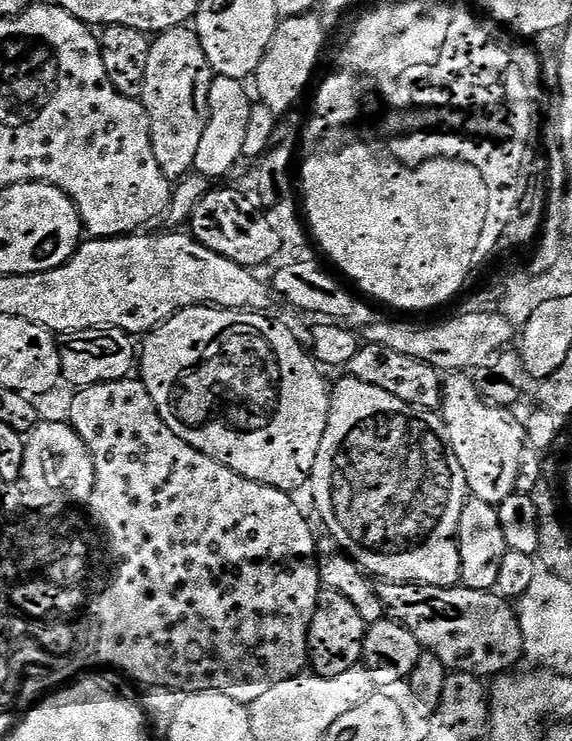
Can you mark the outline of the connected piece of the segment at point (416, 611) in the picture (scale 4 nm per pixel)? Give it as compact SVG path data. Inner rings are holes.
M391 582L377 583L375 590L387 615L410 630L410 634L418 638L421 649L437 656L452 672L495 678L515 669L515 664L524 656L524 638L517 609L495 591Z

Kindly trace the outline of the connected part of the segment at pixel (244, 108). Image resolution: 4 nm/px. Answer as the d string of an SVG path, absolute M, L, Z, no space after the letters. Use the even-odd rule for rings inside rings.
M216 76L210 86L208 95L208 125L202 134L202 142L198 142L198 154L196 155L195 171L205 178L212 176L224 176L239 160L244 156L244 147L246 146L246 130L250 130L250 110L254 100L246 89L245 81L226 78L225 76Z

